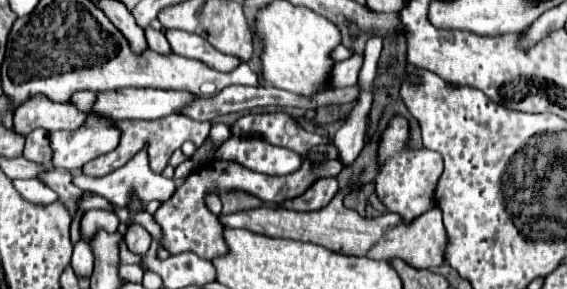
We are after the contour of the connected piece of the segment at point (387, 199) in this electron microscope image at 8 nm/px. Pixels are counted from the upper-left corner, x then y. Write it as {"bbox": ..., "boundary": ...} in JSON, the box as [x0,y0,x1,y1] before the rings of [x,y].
{"bbox":[375,117,443,225],"boundary":[[[395,117],[385,129],[379,145],[379,161],[383,163],[381,173],[375,177],[375,191],[385,203],[387,211],[401,217],[407,225],[415,217],[421,217],[435,207],[435,185],[443,173],[443,159],[431,149],[407,149],[405,141],[409,135],[409,123],[403,117]]]}

